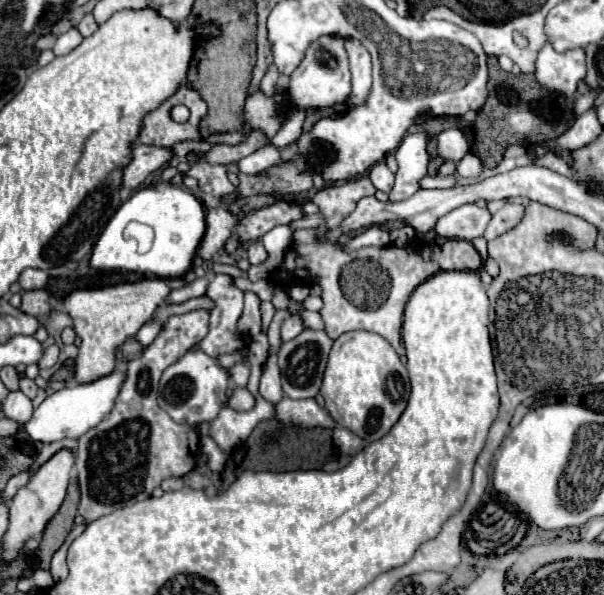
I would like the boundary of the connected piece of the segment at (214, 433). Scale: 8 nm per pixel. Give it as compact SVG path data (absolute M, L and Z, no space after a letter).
M257 398L257 404L247 412L233 412L229 406L225 406L217 418L209 422L209 436L223 452L233 452L249 438L261 420L271 420L273 416L275 408L263 398Z

